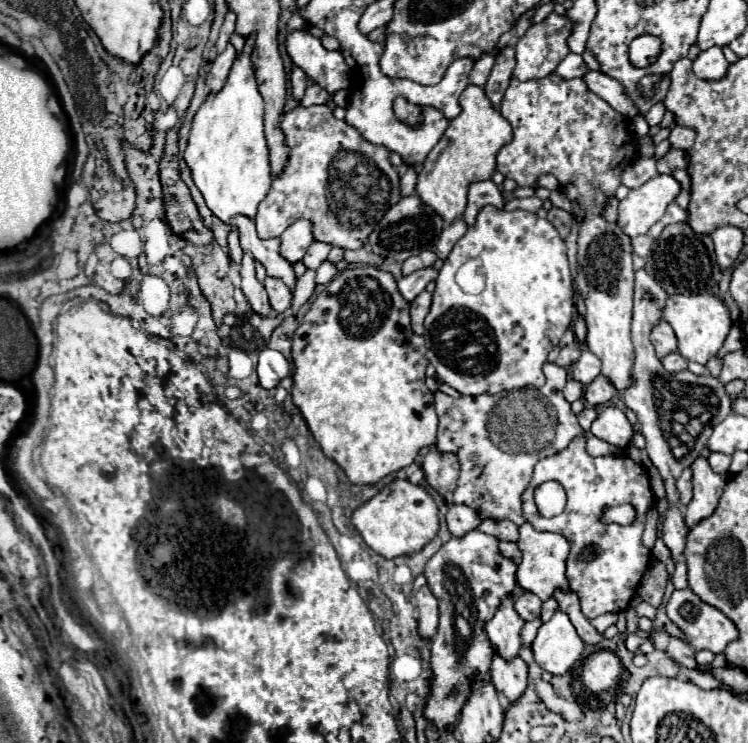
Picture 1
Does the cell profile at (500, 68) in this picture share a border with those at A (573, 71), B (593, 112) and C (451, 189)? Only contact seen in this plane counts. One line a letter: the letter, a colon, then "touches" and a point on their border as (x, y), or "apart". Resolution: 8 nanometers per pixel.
A: apart
B: touches (504, 92)
C: touches (488, 99)

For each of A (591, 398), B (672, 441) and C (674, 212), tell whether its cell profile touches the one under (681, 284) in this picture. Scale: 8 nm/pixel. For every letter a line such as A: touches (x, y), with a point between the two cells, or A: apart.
A: apart
B: touches (656, 281)
C: touches (668, 225)

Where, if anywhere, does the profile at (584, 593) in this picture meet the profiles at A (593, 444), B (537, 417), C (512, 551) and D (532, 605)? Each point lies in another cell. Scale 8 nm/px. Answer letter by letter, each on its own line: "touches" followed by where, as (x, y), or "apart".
A: touches (599, 455)
B: touches (533, 473)
C: apart
D: apart

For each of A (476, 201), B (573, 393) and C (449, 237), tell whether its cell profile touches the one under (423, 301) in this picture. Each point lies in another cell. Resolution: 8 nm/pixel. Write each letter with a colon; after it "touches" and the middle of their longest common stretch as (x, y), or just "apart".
A: apart
B: apart
C: apart

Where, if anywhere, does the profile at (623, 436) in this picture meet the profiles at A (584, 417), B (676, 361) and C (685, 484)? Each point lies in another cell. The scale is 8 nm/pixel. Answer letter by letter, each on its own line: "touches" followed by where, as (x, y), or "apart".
A: touches (592, 420)
B: apart
C: apart

